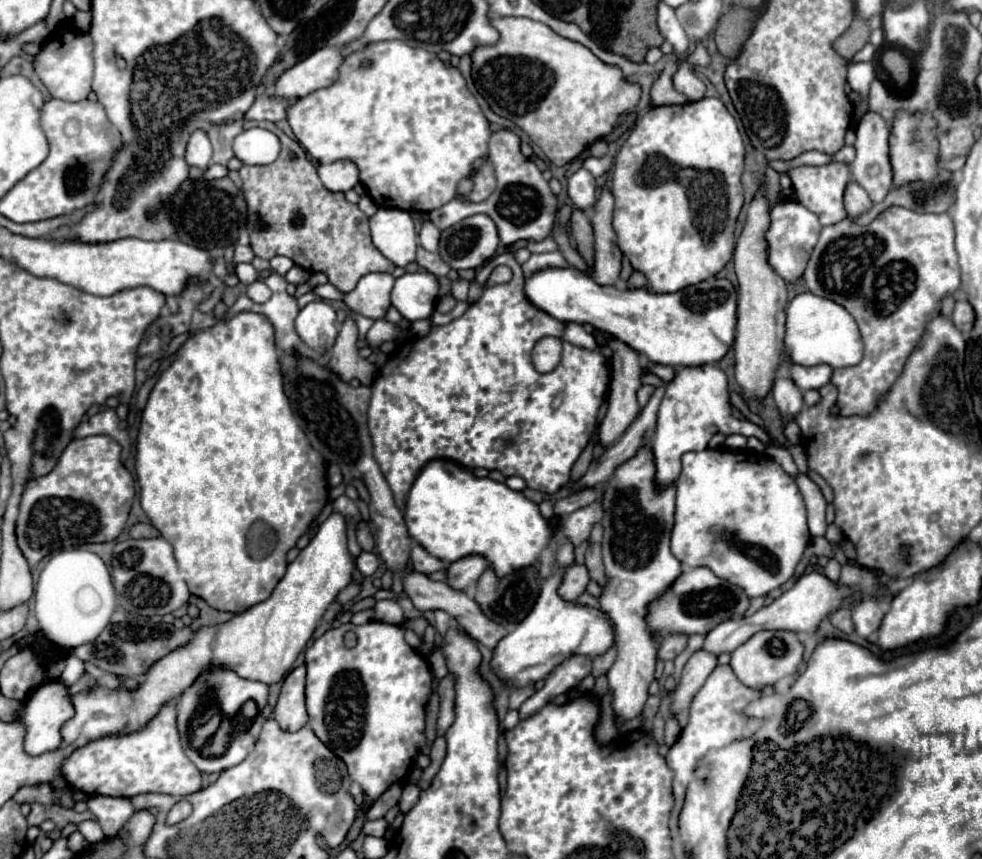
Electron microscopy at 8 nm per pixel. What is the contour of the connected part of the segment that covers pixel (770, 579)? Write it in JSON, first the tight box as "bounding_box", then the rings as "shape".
{"bounding_box":[672,449,810,597],"shape":[[[704,449],[682,457],[682,473],[676,479],[676,523],[672,529],[672,553],[688,567],[708,567],[716,577],[744,589],[748,597],[760,597],[786,583],[802,559],[810,541],[806,505],[796,481],[762,453]]]}

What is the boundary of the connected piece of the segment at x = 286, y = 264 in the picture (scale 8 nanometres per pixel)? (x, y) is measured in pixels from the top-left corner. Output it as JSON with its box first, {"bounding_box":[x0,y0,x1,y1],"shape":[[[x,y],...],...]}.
{"bounding_box":[270,255,294,275],"shape":[[[276,255],[270,259],[270,267],[278,273],[278,275],[286,275],[286,271],[290,271],[294,267],[294,263],[288,259],[288,257],[282,257],[282,255]]]}

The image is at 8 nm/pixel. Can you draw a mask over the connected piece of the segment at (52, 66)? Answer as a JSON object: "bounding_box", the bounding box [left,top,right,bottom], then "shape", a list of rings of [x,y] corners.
{"bounding_box":[34,1,92,101],"shape":[[[66,1],[64,3],[64,15],[66,15],[66,25],[58,27],[42,45],[40,53],[34,57],[34,71],[38,79],[46,85],[52,97],[64,99],[64,101],[82,101],[88,97],[92,89],[92,37],[88,33],[80,33],[72,27],[76,7]]]}

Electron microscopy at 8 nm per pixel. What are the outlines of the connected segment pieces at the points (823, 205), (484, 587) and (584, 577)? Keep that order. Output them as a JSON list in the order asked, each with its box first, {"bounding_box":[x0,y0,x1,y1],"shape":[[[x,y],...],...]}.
[{"bounding_box":[790,163,850,225],"shape":[[[828,163],[822,167],[796,167],[790,169],[792,185],[796,189],[796,201],[808,207],[818,215],[822,225],[834,225],[846,217],[846,209],[842,205],[842,193],[846,189],[846,181],[850,181],[850,169],[846,163]]]},{"bounding_box":[474,563,540,623],"shape":[[[538,563],[530,565],[526,569],[520,569],[518,573],[510,573],[506,577],[498,577],[494,573],[492,567],[488,567],[482,577],[478,579],[478,589],[474,599],[478,601],[480,609],[484,611],[486,617],[490,617],[496,623],[504,623],[504,621],[516,621],[520,623],[530,611],[532,611],[532,591],[534,591],[534,603],[540,595],[540,571],[538,571]]]},{"bounding_box":[558,565,590,601],"shape":[[[572,565],[572,567],[566,571],[564,581],[562,581],[562,587],[558,589],[558,593],[560,593],[562,599],[566,599],[566,601],[576,601],[576,599],[586,591],[588,581],[590,581],[590,575],[588,575],[586,565]]]}]

